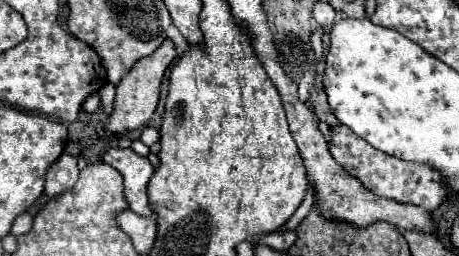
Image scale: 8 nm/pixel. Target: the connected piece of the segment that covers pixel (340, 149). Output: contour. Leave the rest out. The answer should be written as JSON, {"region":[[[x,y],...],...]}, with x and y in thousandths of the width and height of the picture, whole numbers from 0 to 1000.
{"region":[[[752,492],[721,500],[721,516],[725,516],[725,555],[717,586],[725,617],[756,664],[756,680],[773,688],[813,758],[856,773],[865,789],[904,797],[935,828],[952,820],[965,797],[965,727],[956,711],[956,680],[939,648],[908,641],[908,633],[882,633],[882,625],[843,609],[830,586],[804,570],[795,547],[786,547],[778,523],[769,523]]]}

